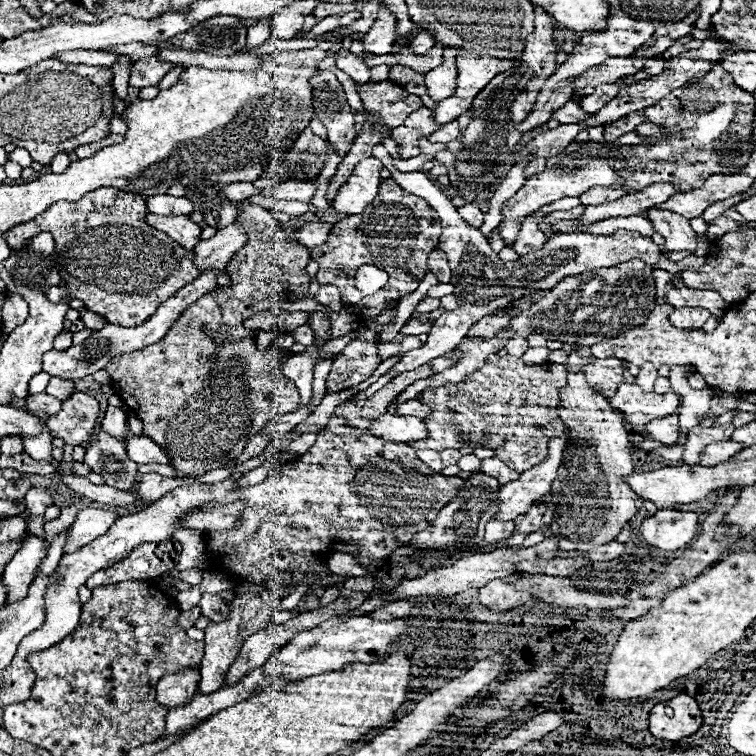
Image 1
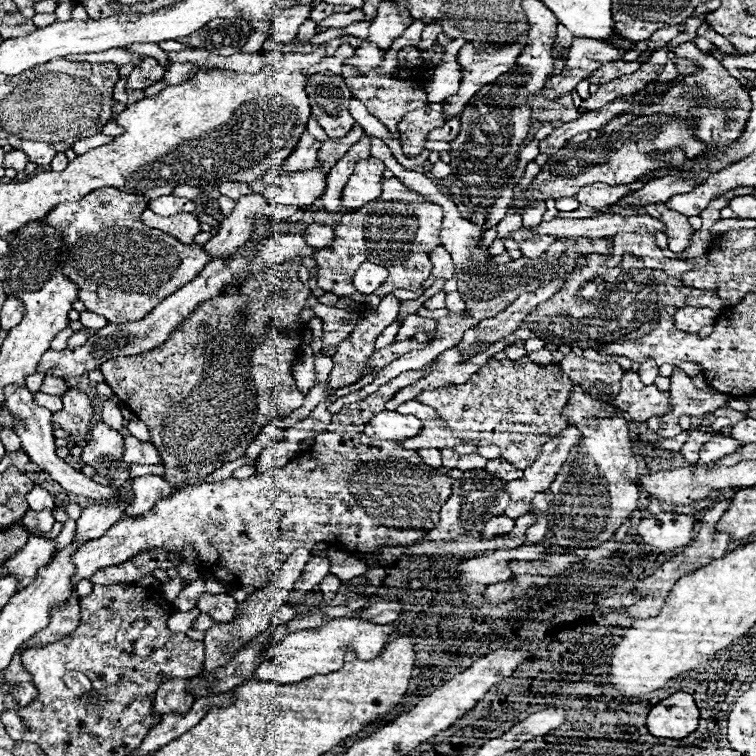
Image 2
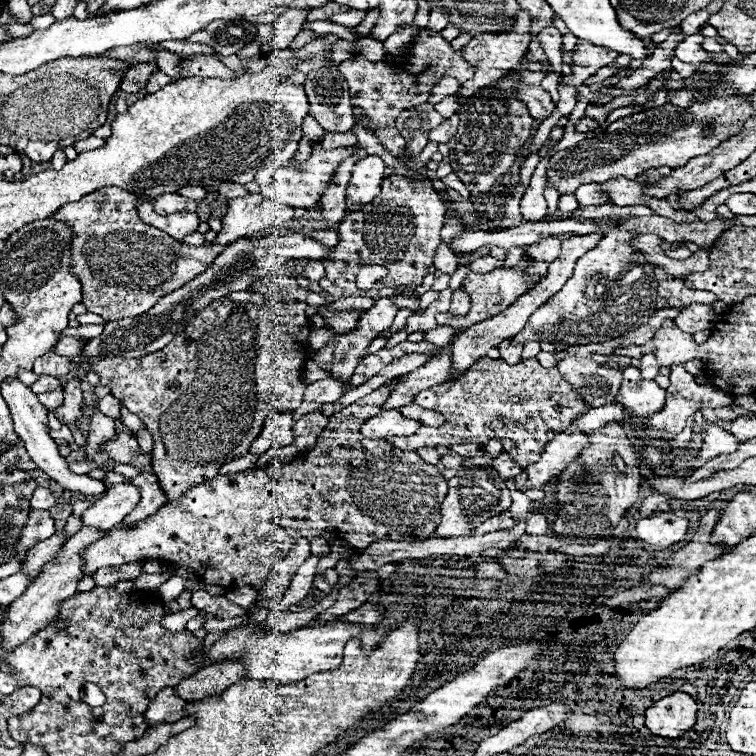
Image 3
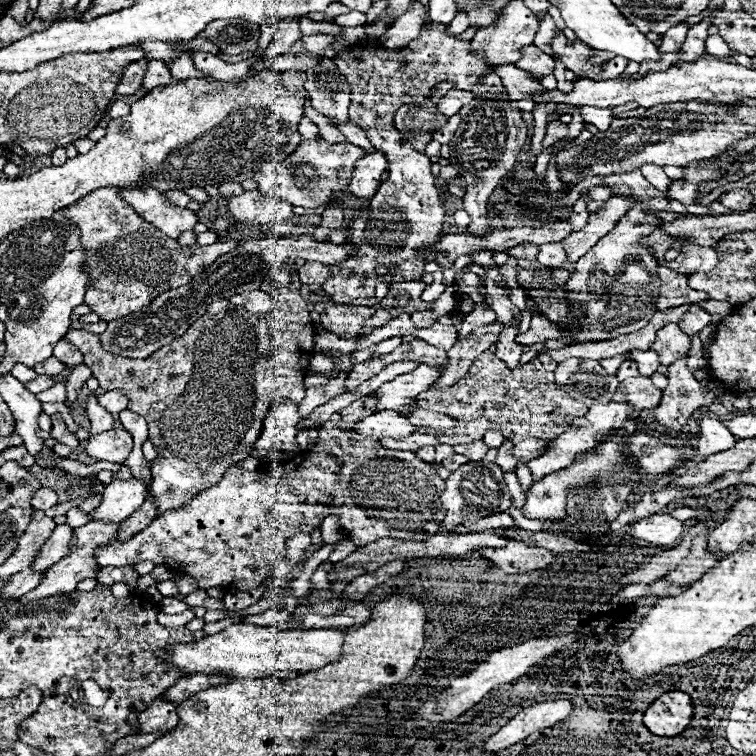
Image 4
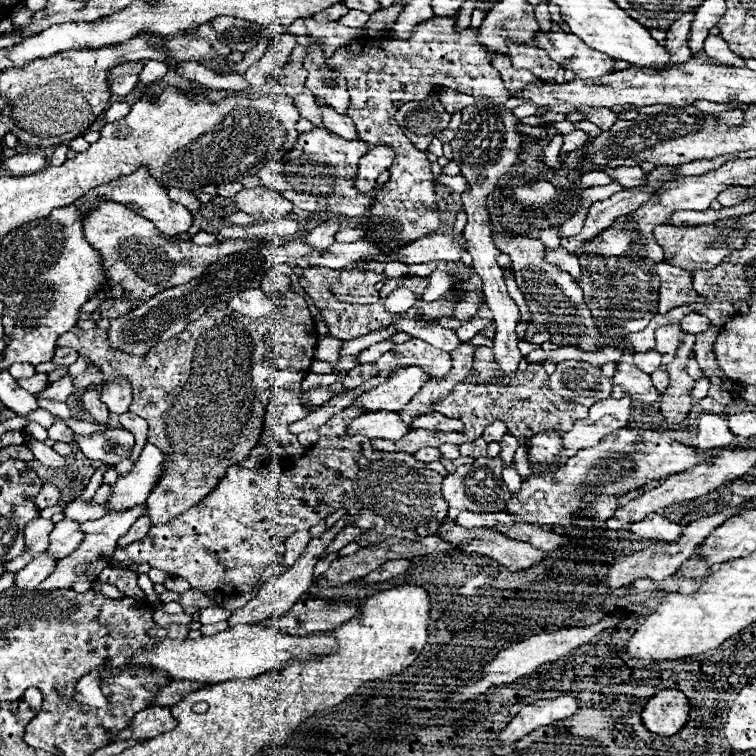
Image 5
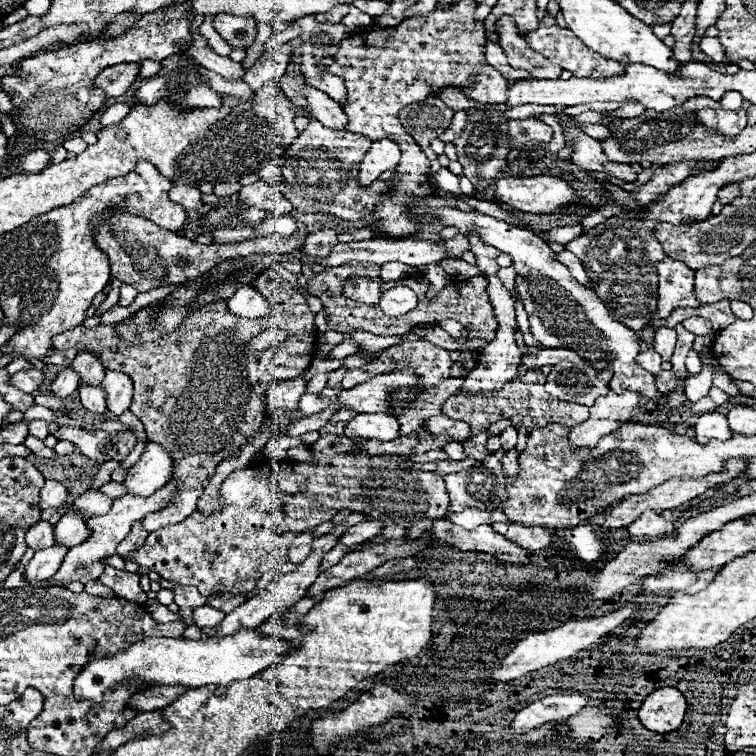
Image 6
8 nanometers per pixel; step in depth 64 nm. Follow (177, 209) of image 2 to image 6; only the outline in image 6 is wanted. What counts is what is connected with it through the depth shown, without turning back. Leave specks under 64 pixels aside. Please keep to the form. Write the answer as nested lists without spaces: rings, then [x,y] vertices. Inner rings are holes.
[[[174,186],[170,192],[168,192],[168,196],[170,196],[170,200],[172,202],[176,202],[176,204],[180,204],[180,206],[184,206],[188,212],[194,212],[194,210],[198,210],[202,204],[202,192],[198,190],[198,188],[194,188],[194,186]]]

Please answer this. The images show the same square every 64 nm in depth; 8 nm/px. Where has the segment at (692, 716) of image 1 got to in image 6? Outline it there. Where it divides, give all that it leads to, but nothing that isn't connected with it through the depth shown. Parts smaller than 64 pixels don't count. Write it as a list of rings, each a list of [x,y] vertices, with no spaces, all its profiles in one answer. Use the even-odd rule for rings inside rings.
[[[664,686],[646,696],[642,706],[638,708],[640,722],[654,732],[672,732],[676,730],[686,712],[686,698],[680,690],[672,686]]]

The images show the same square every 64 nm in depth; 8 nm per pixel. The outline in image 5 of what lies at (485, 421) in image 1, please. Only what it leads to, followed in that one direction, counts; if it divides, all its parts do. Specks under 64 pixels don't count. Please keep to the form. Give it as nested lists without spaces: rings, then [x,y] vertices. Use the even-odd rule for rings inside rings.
[[[480,346],[474,354],[474,368],[472,368],[470,376],[464,382],[458,382],[458,386],[454,386],[454,390],[442,402],[436,404],[442,414],[446,414],[450,418],[458,418],[464,422],[466,430],[462,434],[410,430],[400,440],[374,440],[372,448],[414,454],[420,448],[440,448],[442,444],[460,446],[460,444],[468,444],[468,442],[474,442],[476,438],[480,438],[484,428],[496,420],[502,420],[502,422],[506,420],[508,432],[514,434],[520,442],[524,442],[528,446],[528,442],[534,434],[548,432],[548,430],[566,432],[566,430],[570,430],[570,426],[574,426],[576,420],[582,420],[588,414],[586,406],[564,400],[564,398],[560,398],[548,390],[548,378],[550,376],[544,372],[542,364],[528,364],[528,368],[524,372],[518,370],[514,374],[504,376],[502,380],[498,380],[494,372],[496,372],[496,362],[494,362],[492,350],[486,346]],[[478,374],[480,374],[480,378],[474,378]]]

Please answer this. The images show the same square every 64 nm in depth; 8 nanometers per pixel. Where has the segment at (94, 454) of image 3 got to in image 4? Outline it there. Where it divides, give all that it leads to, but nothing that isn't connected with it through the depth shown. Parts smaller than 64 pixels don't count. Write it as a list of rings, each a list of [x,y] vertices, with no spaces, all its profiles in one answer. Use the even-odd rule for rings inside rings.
[[[94,394],[88,396],[86,400],[86,410],[88,410],[88,418],[90,418],[90,434],[100,434],[100,432],[106,432],[112,428],[114,424],[114,418],[110,412],[106,412],[100,404],[98,404],[98,398]]]

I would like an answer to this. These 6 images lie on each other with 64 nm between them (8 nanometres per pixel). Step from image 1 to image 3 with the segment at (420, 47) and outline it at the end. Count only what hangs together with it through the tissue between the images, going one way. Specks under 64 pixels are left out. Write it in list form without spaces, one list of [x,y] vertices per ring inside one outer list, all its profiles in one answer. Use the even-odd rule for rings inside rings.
[[[434,6],[434,8],[432,8],[432,14],[430,14],[430,24],[428,24],[430,34],[436,34],[436,32],[444,30],[444,28],[448,26],[448,22],[450,22],[450,12],[448,12],[448,8],[444,8],[444,6]]]

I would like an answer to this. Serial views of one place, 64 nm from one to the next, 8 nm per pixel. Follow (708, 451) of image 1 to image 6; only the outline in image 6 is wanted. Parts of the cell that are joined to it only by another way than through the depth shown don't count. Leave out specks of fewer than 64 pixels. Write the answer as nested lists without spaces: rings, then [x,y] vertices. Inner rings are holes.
[[[704,412],[698,416],[696,422],[696,440],[698,442],[708,442],[708,440],[726,440],[734,432],[728,426],[728,420],[720,412]]]

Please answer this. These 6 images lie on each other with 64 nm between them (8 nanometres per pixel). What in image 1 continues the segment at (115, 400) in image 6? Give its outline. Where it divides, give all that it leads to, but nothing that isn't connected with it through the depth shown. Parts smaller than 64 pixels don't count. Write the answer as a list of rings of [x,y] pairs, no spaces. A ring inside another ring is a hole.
[[[108,406],[106,408],[104,420],[102,420],[102,428],[108,434],[112,434],[112,436],[116,436],[116,438],[120,438],[120,440],[126,442],[126,438],[124,438],[126,430],[128,430],[128,426],[126,426],[126,414],[120,408],[116,408],[116,406]]]

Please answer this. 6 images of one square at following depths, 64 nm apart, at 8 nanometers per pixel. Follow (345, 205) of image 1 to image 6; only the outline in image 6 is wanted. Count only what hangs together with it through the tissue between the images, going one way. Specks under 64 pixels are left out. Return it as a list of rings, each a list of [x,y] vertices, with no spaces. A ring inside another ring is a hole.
[[[380,138],[372,142],[360,164],[360,184],[370,186],[382,172],[394,170],[400,162],[400,146],[390,138]]]

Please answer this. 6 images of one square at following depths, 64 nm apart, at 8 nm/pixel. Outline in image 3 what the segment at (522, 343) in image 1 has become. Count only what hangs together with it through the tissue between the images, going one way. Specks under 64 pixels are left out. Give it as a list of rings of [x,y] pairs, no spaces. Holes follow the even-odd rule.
[[[510,338],[506,342],[498,344],[500,350],[500,358],[508,364],[518,364],[520,362],[520,354],[522,354],[523,344],[512,344]]]

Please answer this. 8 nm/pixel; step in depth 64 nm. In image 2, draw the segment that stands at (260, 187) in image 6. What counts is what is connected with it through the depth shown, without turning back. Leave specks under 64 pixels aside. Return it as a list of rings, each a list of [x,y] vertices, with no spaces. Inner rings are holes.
[[[248,194],[236,200],[234,210],[220,222],[218,234],[212,236],[202,248],[212,258],[226,258],[236,252],[236,248],[242,246],[242,242],[250,240],[256,218],[266,216],[270,222],[278,224],[284,222],[288,216],[292,216],[298,208],[294,206],[282,206],[276,202],[266,200],[262,194]]]

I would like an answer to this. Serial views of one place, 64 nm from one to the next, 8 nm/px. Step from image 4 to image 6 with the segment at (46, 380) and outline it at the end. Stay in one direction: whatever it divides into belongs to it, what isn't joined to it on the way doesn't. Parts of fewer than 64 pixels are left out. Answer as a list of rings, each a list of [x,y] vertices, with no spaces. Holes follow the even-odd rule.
[[[32,368],[32,370],[22,370],[22,372],[14,374],[14,376],[10,376],[8,382],[10,382],[10,386],[14,386],[14,388],[26,392],[26,394],[32,394],[32,392],[36,392],[40,388],[42,380],[44,380],[42,370]]]

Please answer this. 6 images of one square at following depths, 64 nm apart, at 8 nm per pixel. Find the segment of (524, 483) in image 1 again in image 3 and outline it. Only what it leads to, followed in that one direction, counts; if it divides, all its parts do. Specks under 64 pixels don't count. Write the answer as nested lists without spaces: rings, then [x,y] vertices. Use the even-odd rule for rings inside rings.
[[[576,420],[566,432],[556,434],[556,436],[546,444],[540,460],[534,462],[534,464],[530,464],[530,466],[526,466],[528,482],[526,482],[526,486],[522,486],[522,488],[518,488],[518,490],[534,490],[534,488],[540,488],[540,486],[544,486],[550,478],[562,474],[562,470],[566,468],[566,464],[570,464],[570,460],[574,460],[574,458],[586,448],[586,436],[584,436],[586,432],[582,432],[582,426],[588,426],[588,422],[586,422],[586,424],[580,424],[580,422]]]

